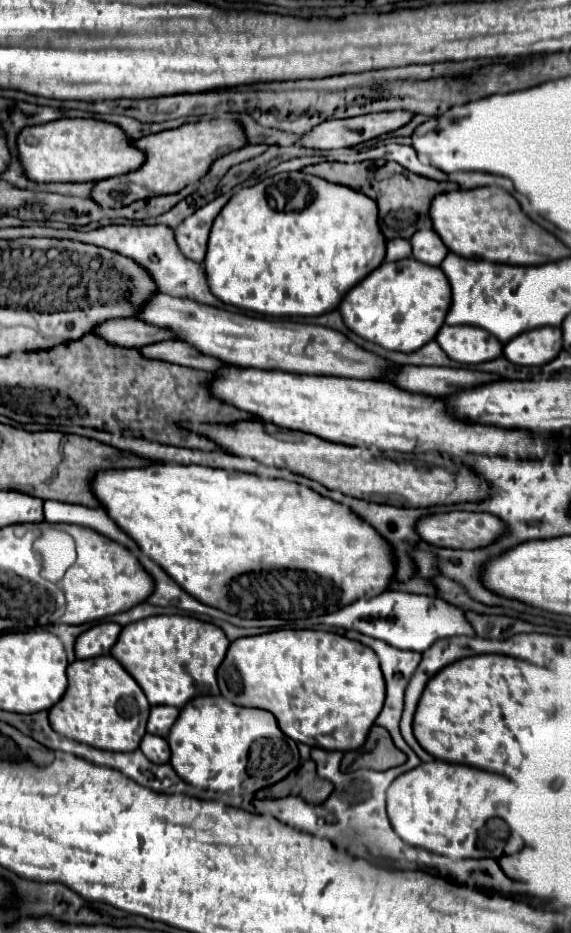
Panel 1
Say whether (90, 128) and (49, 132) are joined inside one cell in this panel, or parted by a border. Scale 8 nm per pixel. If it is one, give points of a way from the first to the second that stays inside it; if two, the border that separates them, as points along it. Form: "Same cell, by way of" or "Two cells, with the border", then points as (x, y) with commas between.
Same cell, by way of (85, 125)

